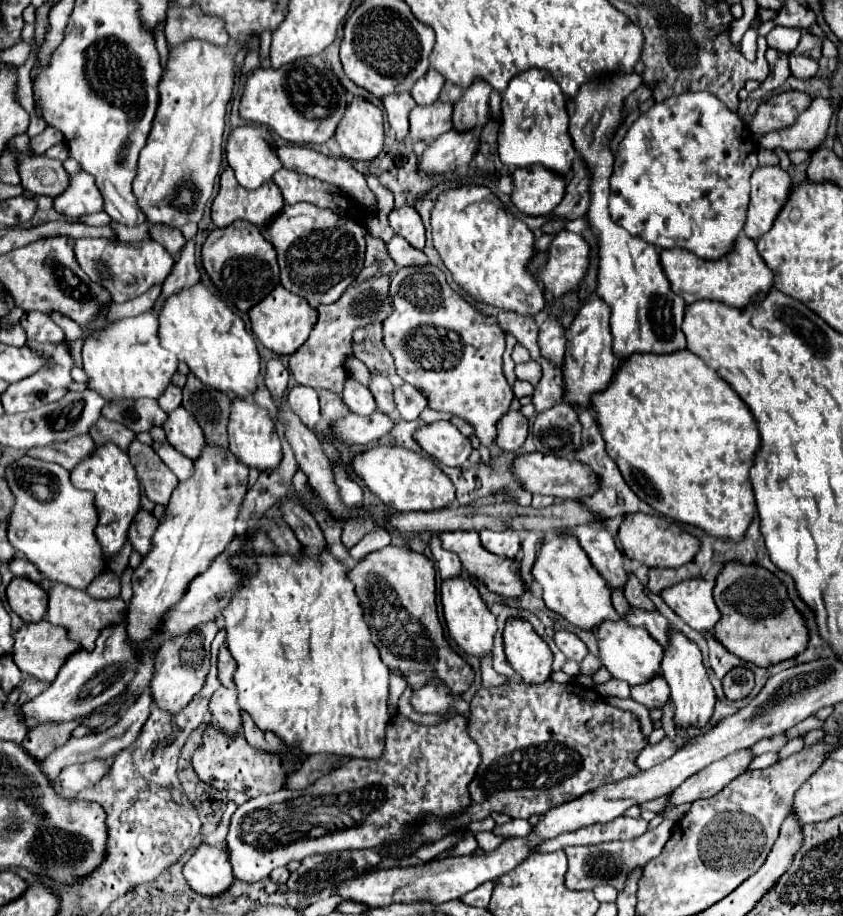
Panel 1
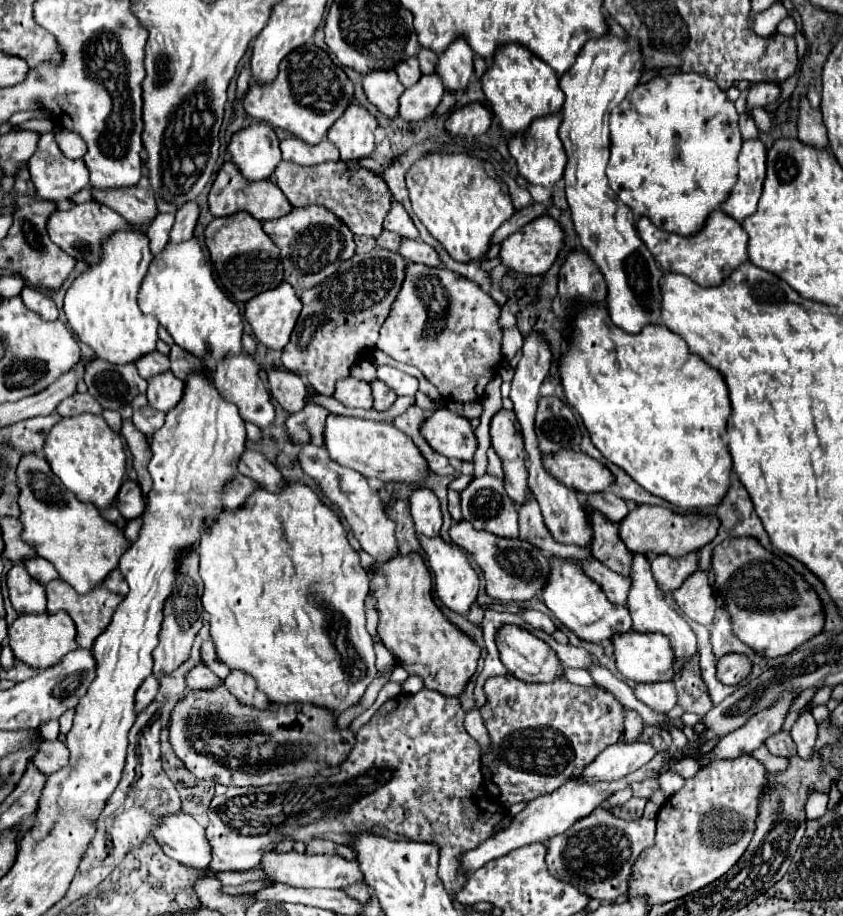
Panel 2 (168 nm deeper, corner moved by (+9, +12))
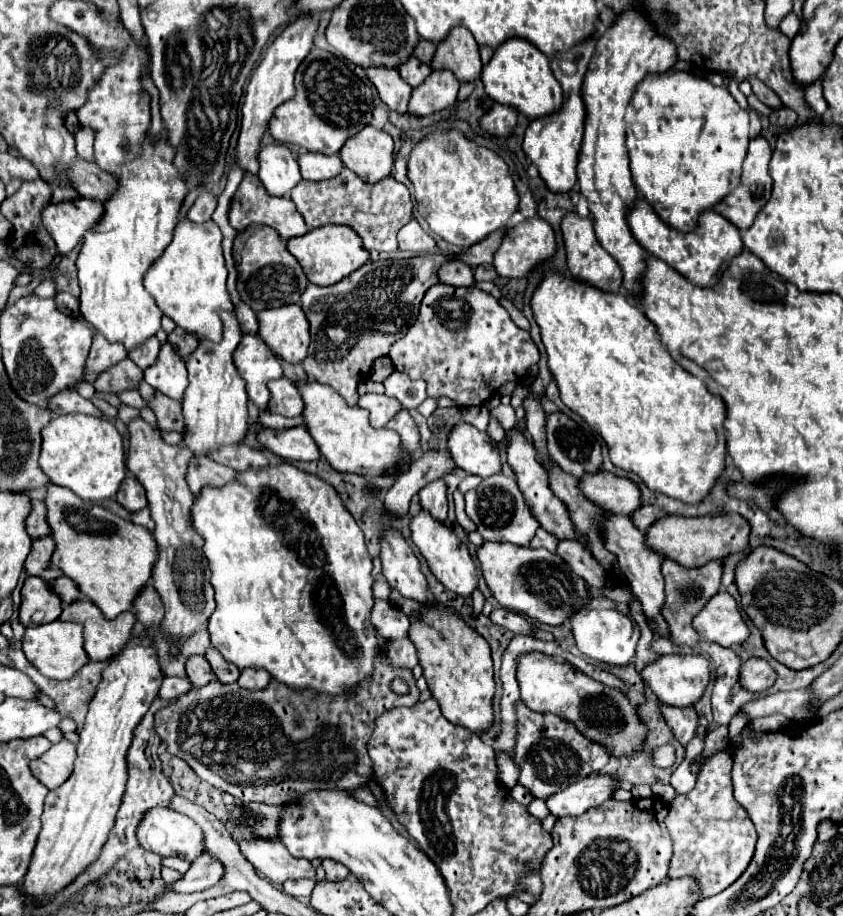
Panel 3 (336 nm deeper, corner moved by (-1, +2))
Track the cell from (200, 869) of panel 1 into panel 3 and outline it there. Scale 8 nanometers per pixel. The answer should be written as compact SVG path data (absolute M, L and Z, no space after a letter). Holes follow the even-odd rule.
M154 807L146 811L138 823L136 837L140 847L162 857L180 855L192 863L198 855L202 855L204 839L200 827L190 817L172 809Z

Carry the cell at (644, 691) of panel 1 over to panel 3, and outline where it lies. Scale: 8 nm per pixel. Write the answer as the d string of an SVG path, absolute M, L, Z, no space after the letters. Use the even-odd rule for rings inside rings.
M662 705L662 715L680 745L686 747L696 737L700 717L694 709L672 709L668 705Z

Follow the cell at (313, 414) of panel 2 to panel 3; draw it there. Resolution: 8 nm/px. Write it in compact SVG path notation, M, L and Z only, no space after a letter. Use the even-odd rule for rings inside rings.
M304 425L292 427L292 429L268 429L268 427L260 427L260 431L256 433L258 443L284 459L292 459L292 461L314 461L320 457L320 451L316 447L316 443L312 441L312 437L306 433Z

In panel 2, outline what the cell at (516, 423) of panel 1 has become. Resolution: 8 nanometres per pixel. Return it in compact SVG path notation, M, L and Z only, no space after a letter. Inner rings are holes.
M498 411L490 423L490 439L492 447L502 459L504 467L504 485L506 493L512 501L522 503L528 491L528 471L524 467L524 441L522 431L518 429L518 419L514 411Z

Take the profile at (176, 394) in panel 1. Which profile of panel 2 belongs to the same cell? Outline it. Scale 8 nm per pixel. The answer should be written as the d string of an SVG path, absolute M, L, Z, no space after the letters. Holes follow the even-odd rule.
M154 351L154 355L146 355L146 359L142 359L142 363L136 363L136 369L144 379L152 379L170 369L170 359L160 355L158 351Z

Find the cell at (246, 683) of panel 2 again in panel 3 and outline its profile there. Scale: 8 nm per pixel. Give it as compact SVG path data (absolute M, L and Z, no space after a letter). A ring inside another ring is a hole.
M262 667L242 669L242 673L238 677L238 685L246 687L246 689L264 689L264 685L268 685L268 681L270 681L270 673Z

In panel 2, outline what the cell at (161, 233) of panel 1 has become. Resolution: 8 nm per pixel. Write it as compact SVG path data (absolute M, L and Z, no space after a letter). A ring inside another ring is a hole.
M146 179L130 191L94 191L94 199L114 211L118 211L132 225L150 225L158 215L158 205L152 191L146 185Z

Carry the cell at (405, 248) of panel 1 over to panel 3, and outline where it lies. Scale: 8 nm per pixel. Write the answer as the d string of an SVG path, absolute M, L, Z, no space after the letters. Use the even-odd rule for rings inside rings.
M454 261L454 263L448 263L444 265L444 269L440 269L440 281L442 283L448 283L448 285L462 285L462 287L468 287L474 283L474 275L472 275L472 267L460 263L460 261Z

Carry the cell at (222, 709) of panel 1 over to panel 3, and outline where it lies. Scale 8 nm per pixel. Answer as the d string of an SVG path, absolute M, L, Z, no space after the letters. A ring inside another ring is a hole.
M190 655L188 661L186 661L186 675L190 679L190 683L194 687L200 687L200 685L206 685L208 681L216 679L208 659L204 655Z

